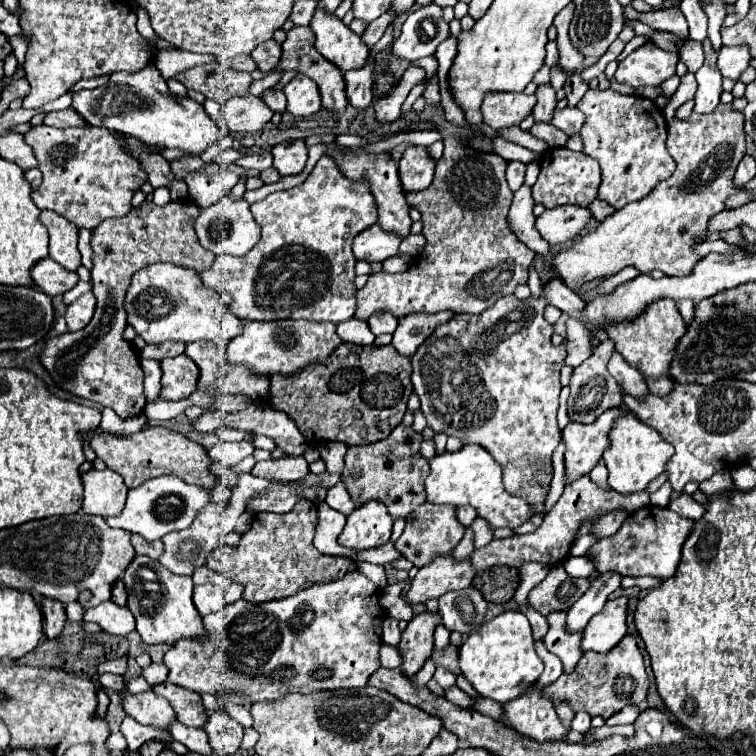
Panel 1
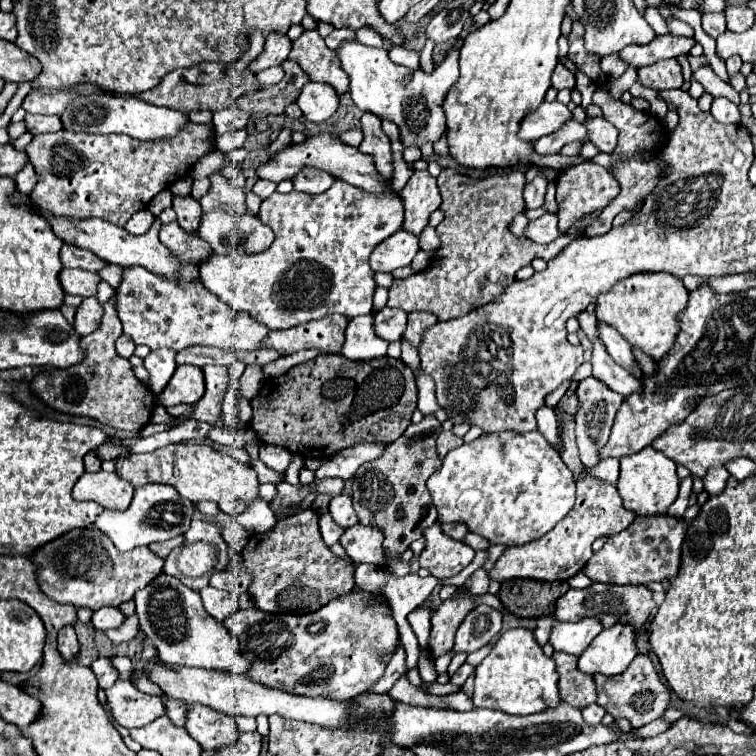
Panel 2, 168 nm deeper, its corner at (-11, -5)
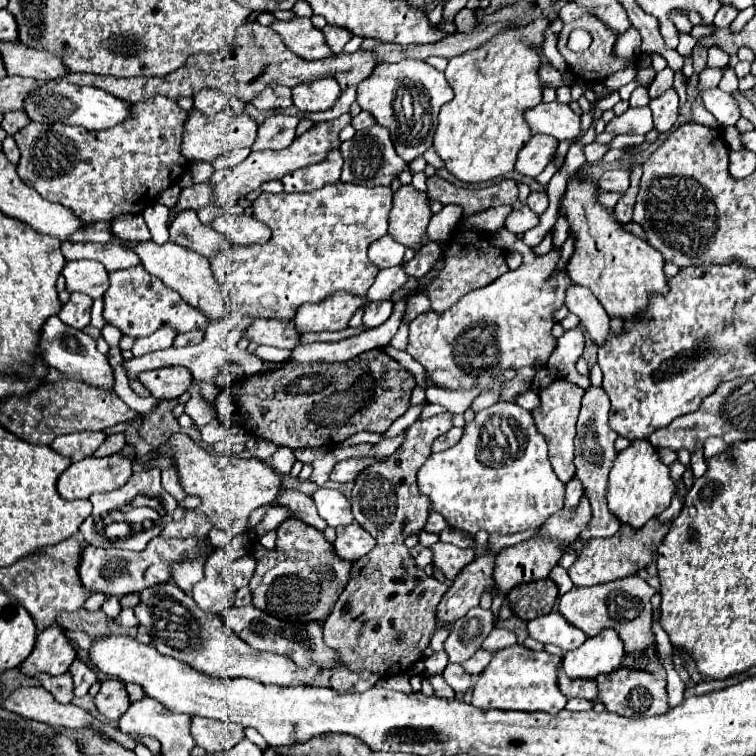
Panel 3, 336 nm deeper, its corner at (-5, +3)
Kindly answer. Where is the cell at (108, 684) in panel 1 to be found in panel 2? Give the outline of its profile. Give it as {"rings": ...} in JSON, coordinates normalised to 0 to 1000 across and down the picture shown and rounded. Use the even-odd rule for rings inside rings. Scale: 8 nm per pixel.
{"rings":[[[155,899],[139,918],[149,952],[171,966],[192,960],[218,944],[212,921],[189,918],[168,899]]]}

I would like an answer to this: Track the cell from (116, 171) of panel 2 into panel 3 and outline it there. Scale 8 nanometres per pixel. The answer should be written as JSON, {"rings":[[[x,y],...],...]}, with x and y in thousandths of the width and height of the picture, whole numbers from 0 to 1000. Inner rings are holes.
{"rings":[[[205,127],[187,135],[187,151],[144,172],[112,172],[91,164],[38,161],[20,177],[28,198],[25,235],[60,265],[91,272],[112,294],[144,294],[155,283],[187,283],[208,257],[229,243],[229,225],[239,228],[250,212],[239,206],[247,148],[231,132]]]}

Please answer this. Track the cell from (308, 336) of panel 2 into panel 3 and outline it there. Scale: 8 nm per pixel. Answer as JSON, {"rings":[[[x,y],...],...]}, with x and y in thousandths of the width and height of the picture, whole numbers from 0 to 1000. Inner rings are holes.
{"rings":[[[446,386],[425,402],[403,402],[388,418],[396,442],[403,439],[446,439],[459,434],[467,413],[480,405],[483,397],[459,386]]]}

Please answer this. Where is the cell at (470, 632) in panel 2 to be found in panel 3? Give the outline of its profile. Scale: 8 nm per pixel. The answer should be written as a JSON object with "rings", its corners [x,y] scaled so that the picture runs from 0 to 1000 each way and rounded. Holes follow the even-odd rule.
{"rings":[[[636,802],[623,804],[612,817],[607,817],[597,828],[597,839],[589,849],[594,876],[610,878],[612,873],[623,870],[636,857],[636,849],[644,844],[649,831],[652,831],[652,810],[639,807]]]}

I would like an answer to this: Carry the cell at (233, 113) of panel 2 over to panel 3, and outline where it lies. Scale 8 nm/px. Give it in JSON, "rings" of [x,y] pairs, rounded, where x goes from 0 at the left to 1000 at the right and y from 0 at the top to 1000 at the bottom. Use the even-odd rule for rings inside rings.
{"rings":[[[282,116],[279,119],[266,119],[263,124],[258,124],[255,135],[258,135],[258,143],[263,148],[269,148],[271,153],[282,153],[282,148],[292,148],[292,143],[300,140],[300,130]]]}

